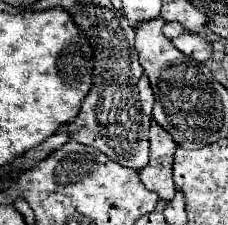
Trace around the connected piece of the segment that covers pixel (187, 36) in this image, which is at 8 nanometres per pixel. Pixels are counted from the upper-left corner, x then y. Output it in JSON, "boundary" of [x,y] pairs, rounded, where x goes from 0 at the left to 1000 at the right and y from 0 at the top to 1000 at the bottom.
{"boundary":[[[807,142],[798,160],[763,169],[754,187],[763,187],[763,204],[772,204],[798,240],[816,240],[816,249],[868,267],[868,276],[904,276],[904,267],[930,249],[921,187],[904,187],[877,151]]]}

